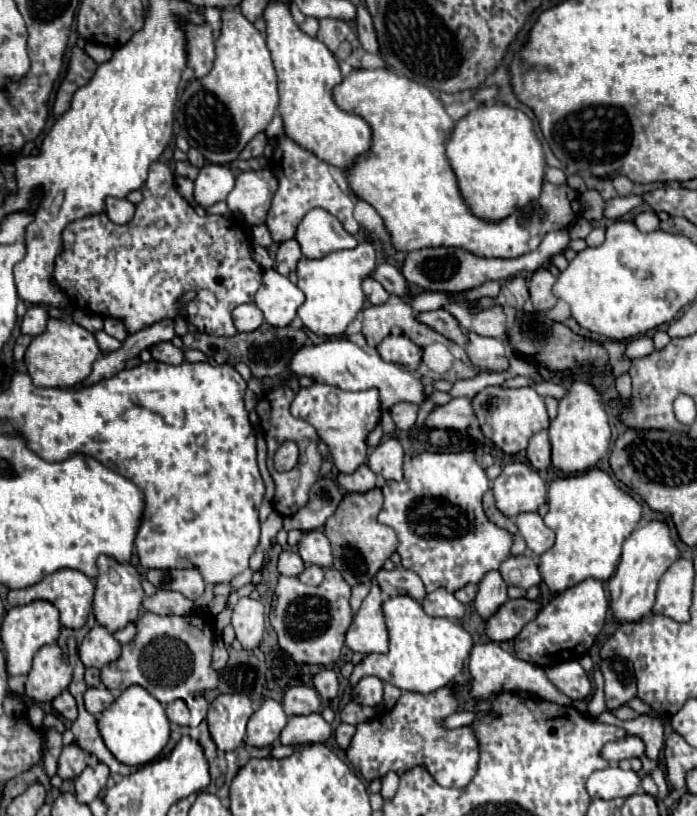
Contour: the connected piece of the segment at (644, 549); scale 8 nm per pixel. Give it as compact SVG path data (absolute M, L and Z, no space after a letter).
M650 521L638 527L622 545L622 557L616 573L608 581L610 607L616 623L638 623L652 613L656 585L662 573L680 557L674 541L670 539L670 529L662 521Z

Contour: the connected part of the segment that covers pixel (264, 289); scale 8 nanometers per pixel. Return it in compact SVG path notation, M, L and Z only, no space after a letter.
M266 269L262 285L256 291L256 307L274 327L286 327L296 317L296 309L304 303L304 293L276 269Z

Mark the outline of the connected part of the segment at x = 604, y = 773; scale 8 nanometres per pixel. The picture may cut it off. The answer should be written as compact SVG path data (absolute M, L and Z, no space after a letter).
M606 767L594 771L586 781L586 791L592 799L616 799L634 795L640 789L640 777L634 771L624 771L620 767Z

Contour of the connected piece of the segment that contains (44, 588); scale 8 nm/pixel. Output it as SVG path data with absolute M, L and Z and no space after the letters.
M60 569L52 575L46 575L40 583L26 587L26 589L12 589L8 593L8 603L14 605L26 605L36 599L50 601L58 611L60 611L60 623L70 629L80 629L86 623L86 617L92 609L92 597L94 597L94 583L88 579L84 573L74 571L74 569Z

